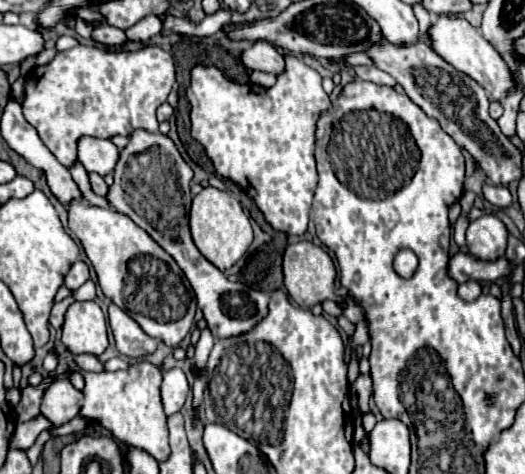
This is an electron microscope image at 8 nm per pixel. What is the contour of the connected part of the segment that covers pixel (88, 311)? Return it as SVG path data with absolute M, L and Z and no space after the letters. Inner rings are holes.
M74 301L62 325L62 343L74 353L100 355L108 347L106 317L96 301Z

